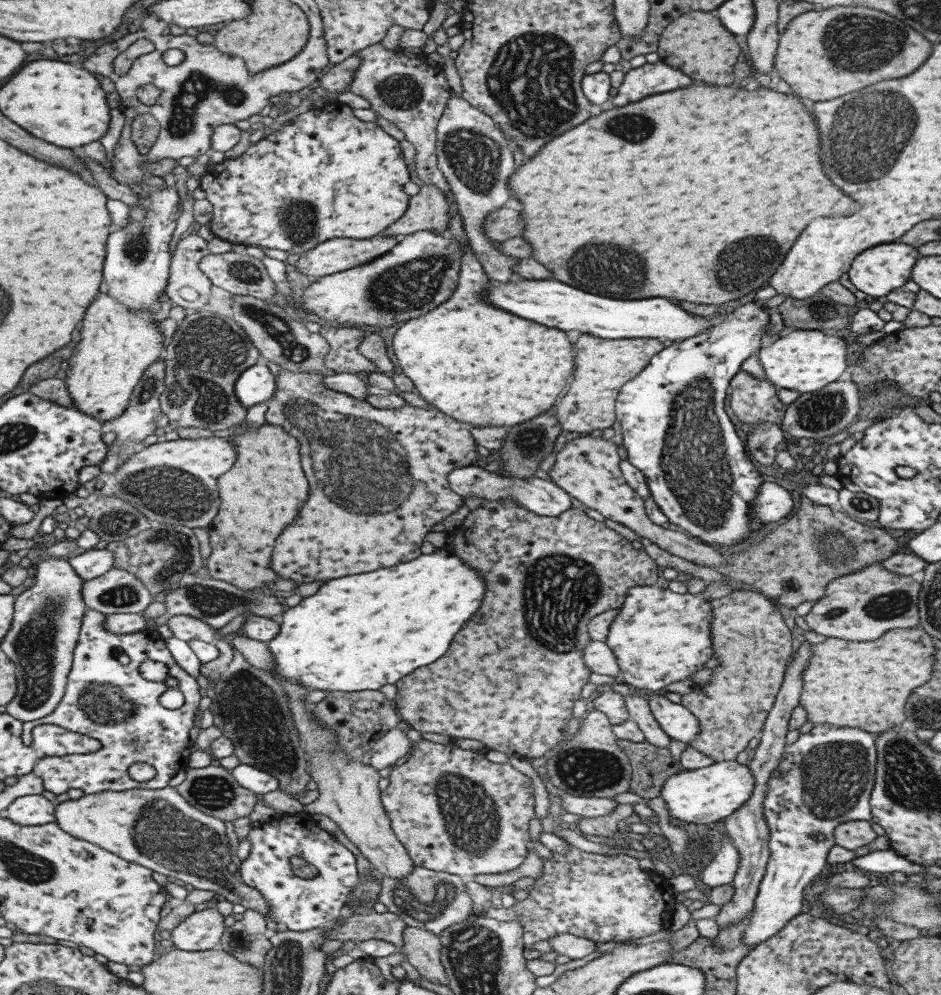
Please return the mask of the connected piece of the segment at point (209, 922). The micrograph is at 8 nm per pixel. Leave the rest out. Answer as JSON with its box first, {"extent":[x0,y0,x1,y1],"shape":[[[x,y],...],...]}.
{"extent":[171,908,225,952],"shape":[[[215,908],[189,914],[171,931],[172,948],[185,952],[199,952],[216,948],[225,932],[224,917]]]}

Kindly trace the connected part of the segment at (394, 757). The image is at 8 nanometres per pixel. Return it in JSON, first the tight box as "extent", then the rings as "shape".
{"extent":[369,727,409,771],"shape":[[[393,727],[372,742],[369,750],[369,764],[376,771],[381,770],[402,758],[409,750],[409,746],[409,739],[405,737],[405,733],[397,727]]]}

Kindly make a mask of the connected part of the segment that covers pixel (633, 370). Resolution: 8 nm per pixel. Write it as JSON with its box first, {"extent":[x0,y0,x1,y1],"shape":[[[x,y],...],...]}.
{"extent":[555,334,666,433],"shape":[[[587,334],[577,338],[575,346],[575,370],[573,382],[555,406],[555,416],[561,431],[589,433],[610,428],[615,420],[615,401],[621,384],[631,380],[641,368],[657,354],[666,342],[649,340],[601,340]]]}

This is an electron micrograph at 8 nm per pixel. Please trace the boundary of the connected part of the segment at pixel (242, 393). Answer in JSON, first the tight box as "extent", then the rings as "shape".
{"extent":[234,361,275,408],"shape":[[[263,361],[246,368],[234,382],[234,395],[243,408],[263,402],[274,391],[275,374],[273,368]]]}

